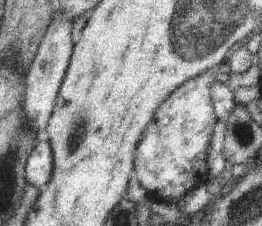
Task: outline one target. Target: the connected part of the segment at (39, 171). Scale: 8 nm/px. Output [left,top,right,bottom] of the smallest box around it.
[26,137,55,192]

